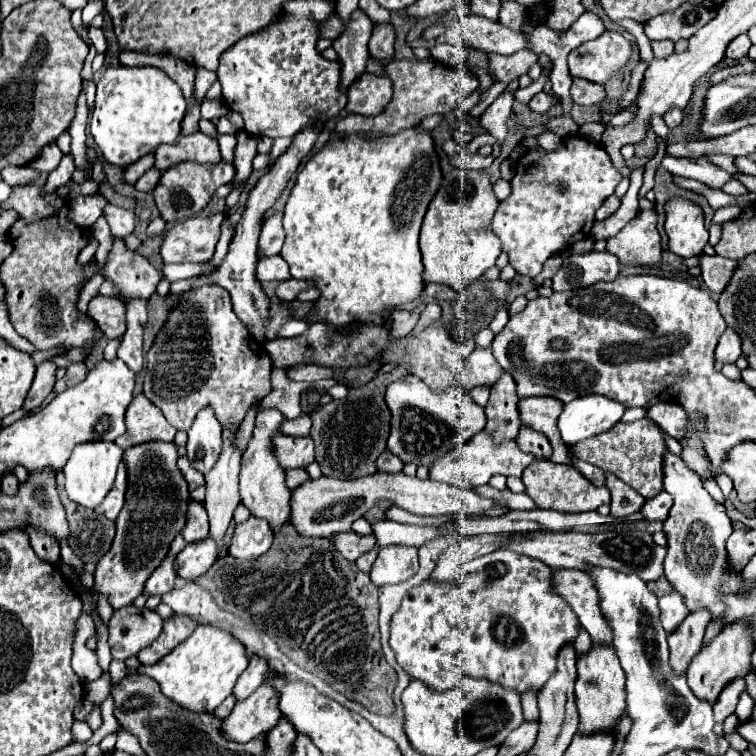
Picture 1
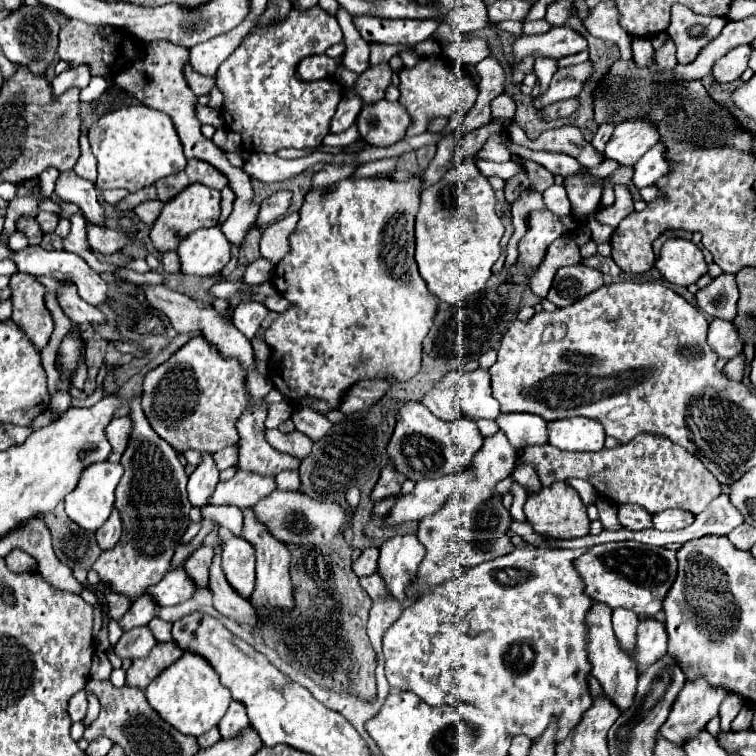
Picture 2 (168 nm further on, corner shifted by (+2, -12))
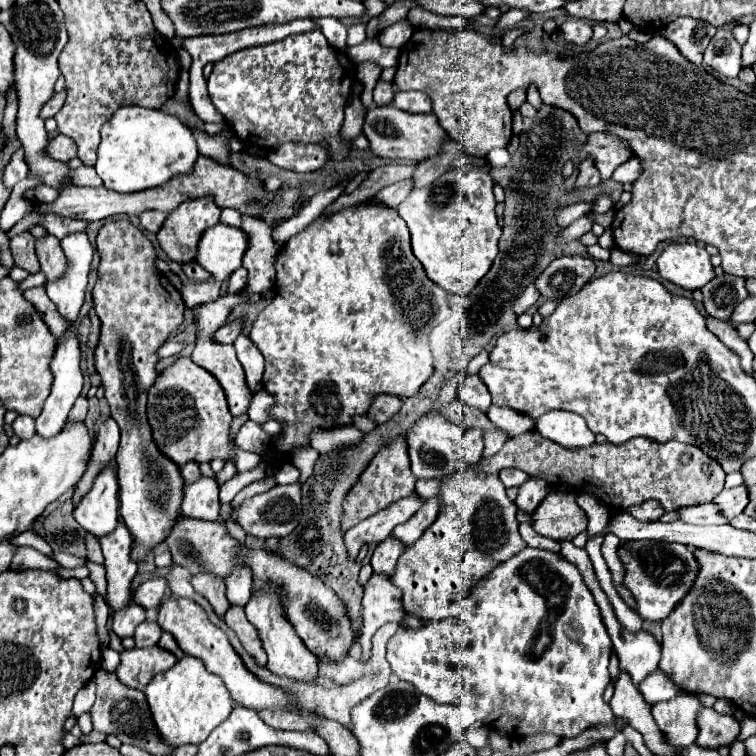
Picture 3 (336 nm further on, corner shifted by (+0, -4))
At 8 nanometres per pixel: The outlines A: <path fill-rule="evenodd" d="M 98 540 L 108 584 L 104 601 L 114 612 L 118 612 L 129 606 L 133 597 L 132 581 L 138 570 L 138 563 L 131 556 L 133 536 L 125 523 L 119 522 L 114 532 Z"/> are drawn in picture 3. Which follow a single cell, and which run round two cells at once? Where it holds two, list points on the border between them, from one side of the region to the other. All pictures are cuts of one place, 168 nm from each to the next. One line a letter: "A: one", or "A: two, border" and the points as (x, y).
A: one

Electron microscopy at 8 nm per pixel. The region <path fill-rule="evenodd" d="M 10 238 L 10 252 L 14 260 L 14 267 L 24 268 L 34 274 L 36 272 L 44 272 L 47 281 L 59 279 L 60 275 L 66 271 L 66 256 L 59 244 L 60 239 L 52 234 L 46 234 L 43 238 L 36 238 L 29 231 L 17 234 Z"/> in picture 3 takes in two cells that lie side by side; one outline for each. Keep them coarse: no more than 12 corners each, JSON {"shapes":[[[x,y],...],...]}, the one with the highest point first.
{"shapes":[[[29,231],[9,238],[14,267],[41,271],[36,237]],[[49,233],[35,241],[35,254],[47,281],[67,268],[60,239]]]}

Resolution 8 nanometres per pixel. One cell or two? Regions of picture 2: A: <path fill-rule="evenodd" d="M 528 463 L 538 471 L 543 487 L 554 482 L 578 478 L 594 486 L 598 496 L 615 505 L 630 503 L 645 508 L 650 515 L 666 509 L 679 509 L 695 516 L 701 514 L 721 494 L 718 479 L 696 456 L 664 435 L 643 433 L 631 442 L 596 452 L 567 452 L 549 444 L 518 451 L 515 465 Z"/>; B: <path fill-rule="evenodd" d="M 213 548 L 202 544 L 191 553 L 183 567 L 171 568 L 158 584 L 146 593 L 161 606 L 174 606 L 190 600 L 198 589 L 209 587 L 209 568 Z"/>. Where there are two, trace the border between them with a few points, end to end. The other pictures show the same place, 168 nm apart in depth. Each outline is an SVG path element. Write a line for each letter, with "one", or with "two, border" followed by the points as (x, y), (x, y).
A: one
B: two, border (183, 566), (190, 577), (198, 588)

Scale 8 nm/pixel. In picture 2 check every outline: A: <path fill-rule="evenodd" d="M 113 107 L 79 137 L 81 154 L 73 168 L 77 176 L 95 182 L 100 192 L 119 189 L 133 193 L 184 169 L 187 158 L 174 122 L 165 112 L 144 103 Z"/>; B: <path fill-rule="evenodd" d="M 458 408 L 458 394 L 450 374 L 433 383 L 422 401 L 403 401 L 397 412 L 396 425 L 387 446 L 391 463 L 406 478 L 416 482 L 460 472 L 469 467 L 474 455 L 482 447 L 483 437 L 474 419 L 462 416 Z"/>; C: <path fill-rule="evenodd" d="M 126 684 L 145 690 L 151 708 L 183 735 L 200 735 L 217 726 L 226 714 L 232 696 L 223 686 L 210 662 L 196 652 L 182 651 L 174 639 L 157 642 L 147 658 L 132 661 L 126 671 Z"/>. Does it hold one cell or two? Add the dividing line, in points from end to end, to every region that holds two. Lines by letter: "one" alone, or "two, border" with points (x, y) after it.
A: two, border (87, 134), (91, 152), (96, 160), (95, 181)
B: two, border (420, 401), (441, 419), (452, 421), (461, 417)
C: two, border (184, 651), (164, 669), (145, 689)

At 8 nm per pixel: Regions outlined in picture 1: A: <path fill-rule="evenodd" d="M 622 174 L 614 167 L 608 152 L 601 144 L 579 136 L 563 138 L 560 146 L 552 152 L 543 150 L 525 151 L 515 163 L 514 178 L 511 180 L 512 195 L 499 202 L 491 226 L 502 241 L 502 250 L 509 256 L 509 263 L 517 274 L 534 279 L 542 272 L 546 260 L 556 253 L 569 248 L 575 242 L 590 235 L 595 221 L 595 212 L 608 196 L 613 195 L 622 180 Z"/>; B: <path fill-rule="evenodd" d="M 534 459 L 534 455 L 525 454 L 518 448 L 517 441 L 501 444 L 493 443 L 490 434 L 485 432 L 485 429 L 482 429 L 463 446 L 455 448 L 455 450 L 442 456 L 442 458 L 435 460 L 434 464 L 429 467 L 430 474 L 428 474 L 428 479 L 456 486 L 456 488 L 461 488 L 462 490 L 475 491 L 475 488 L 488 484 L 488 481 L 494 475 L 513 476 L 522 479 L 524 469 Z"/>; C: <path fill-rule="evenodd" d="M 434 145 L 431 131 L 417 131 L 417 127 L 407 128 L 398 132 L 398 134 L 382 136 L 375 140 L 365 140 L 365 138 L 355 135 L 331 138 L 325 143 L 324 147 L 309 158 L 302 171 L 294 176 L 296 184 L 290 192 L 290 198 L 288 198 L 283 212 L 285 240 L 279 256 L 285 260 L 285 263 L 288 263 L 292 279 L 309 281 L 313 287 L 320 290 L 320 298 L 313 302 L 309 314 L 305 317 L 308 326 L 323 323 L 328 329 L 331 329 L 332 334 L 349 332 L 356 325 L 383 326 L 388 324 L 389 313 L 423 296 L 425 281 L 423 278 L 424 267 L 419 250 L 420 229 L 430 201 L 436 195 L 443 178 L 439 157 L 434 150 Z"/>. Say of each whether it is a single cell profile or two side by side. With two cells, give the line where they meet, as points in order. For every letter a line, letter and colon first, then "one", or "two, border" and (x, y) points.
A: one
B: one
C: one

